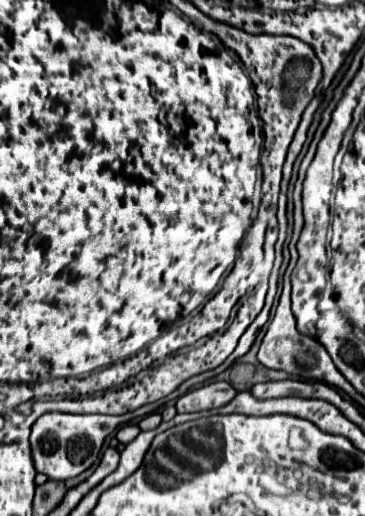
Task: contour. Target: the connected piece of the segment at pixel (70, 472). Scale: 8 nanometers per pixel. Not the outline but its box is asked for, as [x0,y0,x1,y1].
[30,370,216,480]

